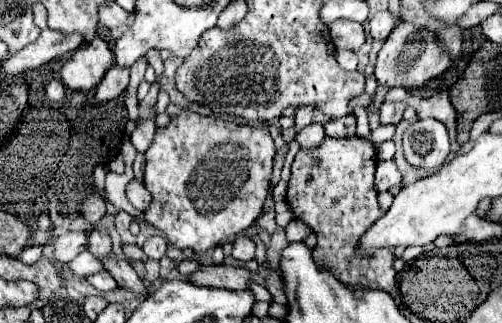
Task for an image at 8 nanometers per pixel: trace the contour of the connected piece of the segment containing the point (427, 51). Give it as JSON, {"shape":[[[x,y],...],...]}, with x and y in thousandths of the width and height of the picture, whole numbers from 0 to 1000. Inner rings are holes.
{"shape":[[[799,68],[783,87],[783,99],[767,124],[751,173],[747,235],[755,260],[827,272],[827,266],[847,266],[855,248],[878,235],[894,211],[894,198],[898,198],[894,155],[886,142],[875,142],[867,93],[859,87],[835,93],[835,80],[823,80],[823,68]]]}

